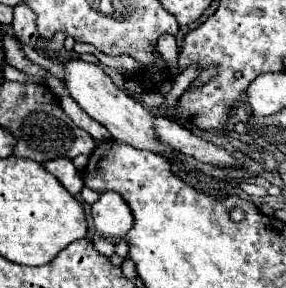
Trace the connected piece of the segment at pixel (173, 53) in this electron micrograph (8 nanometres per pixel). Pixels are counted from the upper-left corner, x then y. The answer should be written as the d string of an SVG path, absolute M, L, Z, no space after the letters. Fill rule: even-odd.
M161 34L161 38L157 40L157 48L163 54L163 58L169 62L169 68L177 66L177 42L171 34Z

